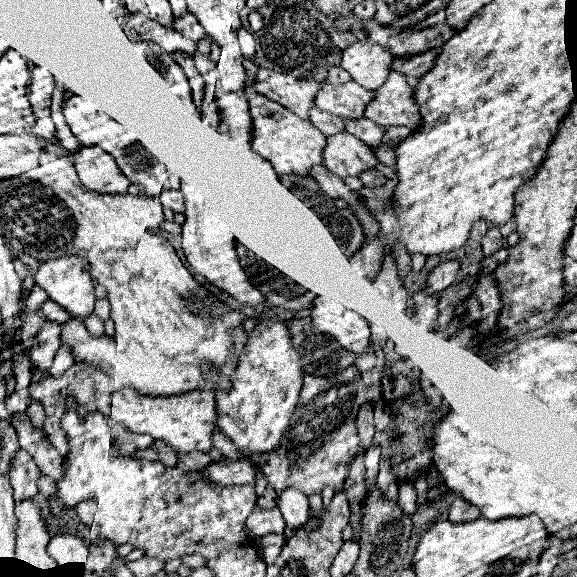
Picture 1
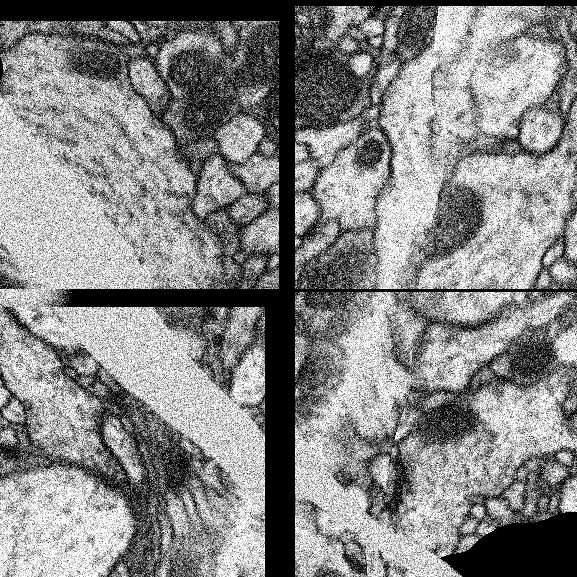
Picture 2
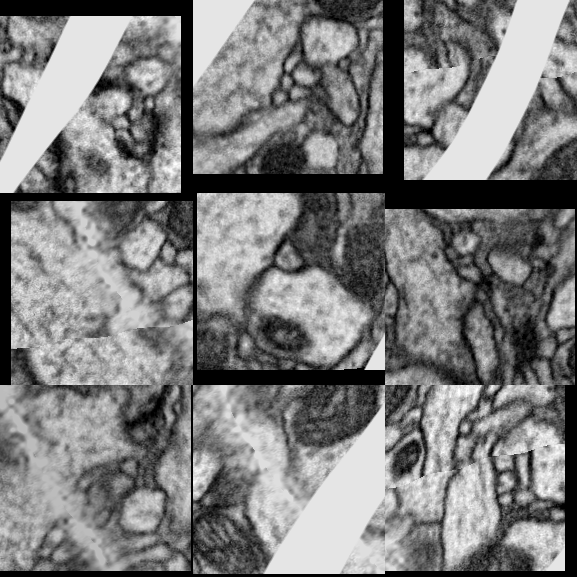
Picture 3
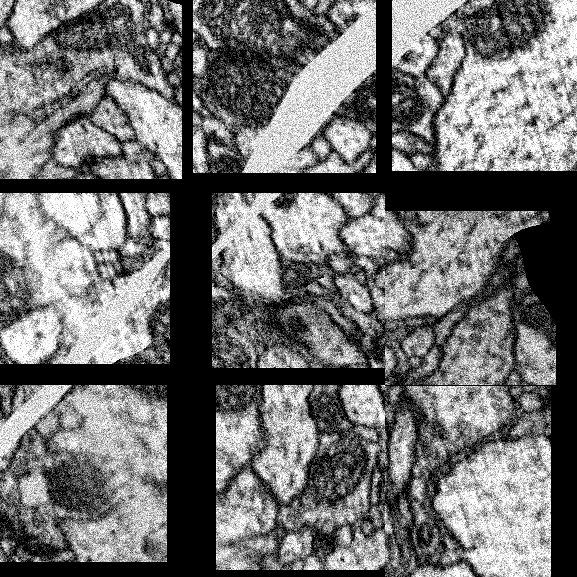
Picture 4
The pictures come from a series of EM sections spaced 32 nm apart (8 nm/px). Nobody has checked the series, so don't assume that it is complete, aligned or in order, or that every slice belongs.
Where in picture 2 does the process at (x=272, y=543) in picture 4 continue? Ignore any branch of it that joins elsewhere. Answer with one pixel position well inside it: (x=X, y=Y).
(x=430, y=402)

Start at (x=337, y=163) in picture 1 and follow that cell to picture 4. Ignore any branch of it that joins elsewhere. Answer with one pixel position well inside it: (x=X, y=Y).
(x=369, y=237)

